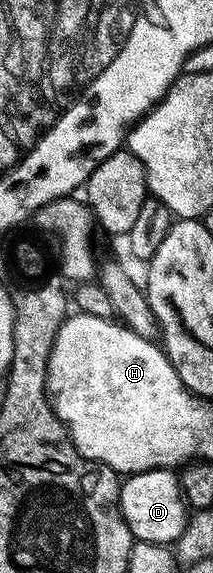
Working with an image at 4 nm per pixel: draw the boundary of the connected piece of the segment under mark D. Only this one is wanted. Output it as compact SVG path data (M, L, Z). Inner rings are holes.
M150 469L130 474L119 486L119 506L135 541L170 546L179 540L189 520L189 506L183 500L178 476L170 469Z

